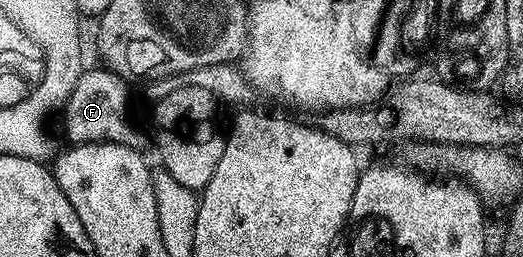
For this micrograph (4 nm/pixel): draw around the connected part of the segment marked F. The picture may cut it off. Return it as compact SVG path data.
M105 67L87 68L76 79L72 95L68 95L61 110L62 129L66 132L67 142L87 145L89 141L111 141L117 145L127 145L141 150L146 137L134 126L134 117L130 114L130 89L125 80Z

